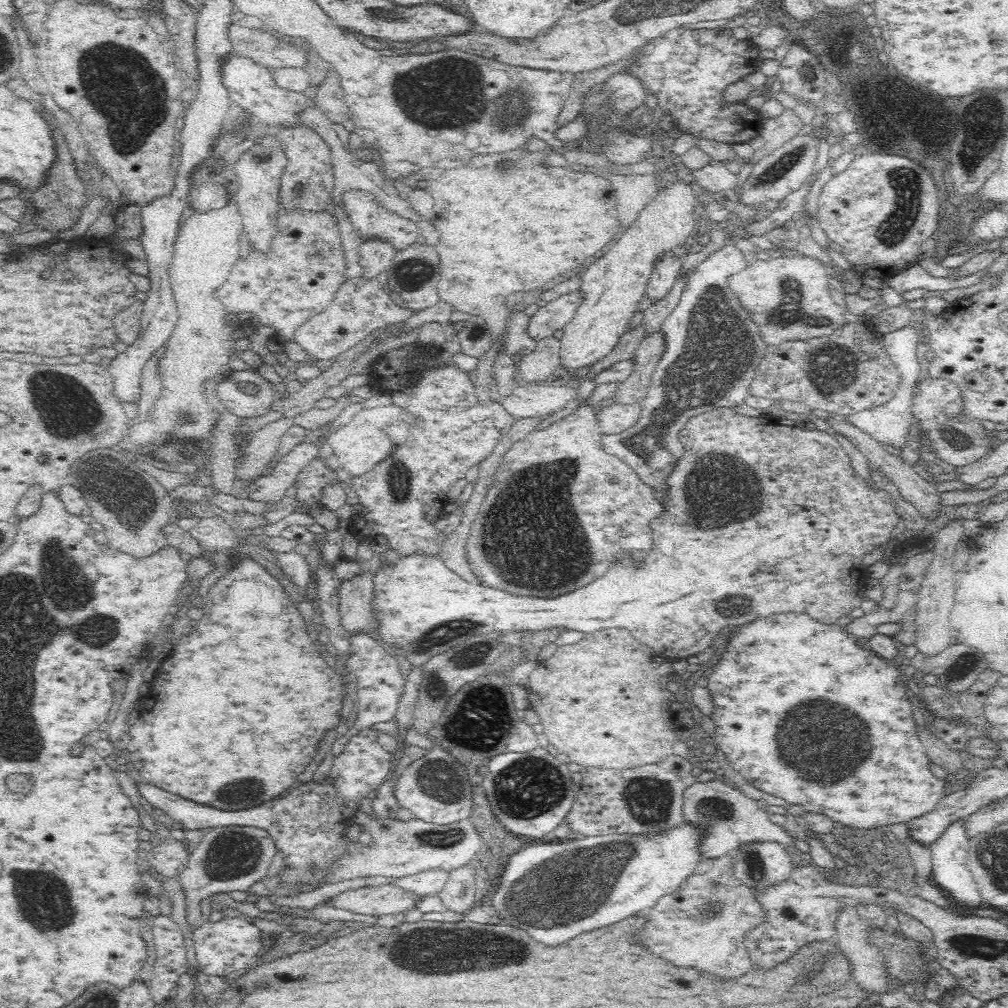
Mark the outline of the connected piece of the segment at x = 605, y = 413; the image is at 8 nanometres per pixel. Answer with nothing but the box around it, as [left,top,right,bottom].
[596,403,640,435]

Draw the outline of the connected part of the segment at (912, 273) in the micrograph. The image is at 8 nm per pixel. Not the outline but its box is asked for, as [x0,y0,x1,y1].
[887,264,986,294]

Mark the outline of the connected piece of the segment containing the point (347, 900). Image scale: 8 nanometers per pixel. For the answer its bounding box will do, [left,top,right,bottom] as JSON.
[332,884,414,915]

